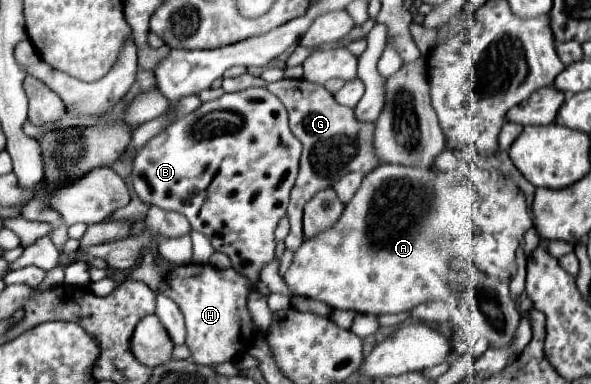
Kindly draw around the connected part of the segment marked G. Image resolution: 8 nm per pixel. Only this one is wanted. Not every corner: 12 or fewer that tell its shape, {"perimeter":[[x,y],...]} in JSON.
{"perimeter":[[245,73],[225,93],[263,87],[303,145],[285,239],[297,251],[305,203],[379,165],[375,125],[355,121],[325,87]]}

